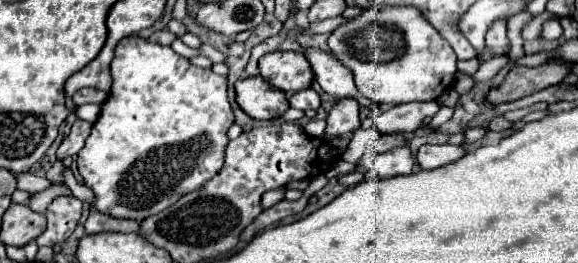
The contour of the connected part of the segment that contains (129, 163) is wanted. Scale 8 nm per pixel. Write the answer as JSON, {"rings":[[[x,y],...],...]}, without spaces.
{"rings":[[[128,36],[128,38],[124,38],[122,42],[118,42],[116,52],[114,52],[114,60],[112,60],[112,64],[110,64],[110,72],[112,72],[112,80],[114,80],[110,98],[104,102],[102,112],[100,112],[98,120],[94,122],[90,136],[86,138],[86,146],[78,152],[78,160],[76,160],[76,162],[78,162],[78,170],[80,170],[82,178],[84,178],[84,184],[86,184],[88,188],[92,188],[92,192],[96,194],[96,208],[98,208],[100,212],[106,212],[106,214],[116,216],[116,218],[144,220],[144,218],[148,218],[148,216],[152,216],[152,214],[158,214],[158,212],[162,212],[164,208],[172,206],[180,196],[188,194],[190,190],[196,190],[196,188],[202,186],[206,180],[214,178],[214,174],[222,168],[224,148],[226,148],[226,144],[228,144],[226,132],[228,132],[228,128],[230,128],[232,122],[234,122],[234,114],[232,114],[232,108],[230,108],[228,98],[226,98],[226,78],[214,74],[212,70],[192,66],[186,58],[178,56],[170,46],[150,44],[148,40],[136,38],[136,36]]]}

